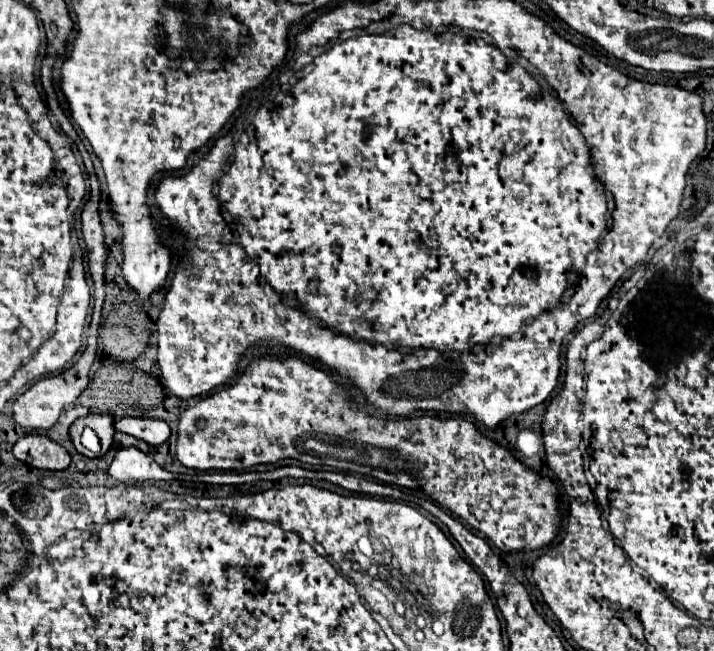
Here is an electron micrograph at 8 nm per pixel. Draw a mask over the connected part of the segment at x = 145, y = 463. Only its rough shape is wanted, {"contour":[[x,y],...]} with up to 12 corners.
{"contour":[[134,446],[118,450],[108,476],[124,484],[174,480],[150,454]]}

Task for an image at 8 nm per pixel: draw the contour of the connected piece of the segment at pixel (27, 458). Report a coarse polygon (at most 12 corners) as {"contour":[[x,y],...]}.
{"contour":[[26,434],[12,452],[34,468],[64,470],[68,450],[42,434]]}

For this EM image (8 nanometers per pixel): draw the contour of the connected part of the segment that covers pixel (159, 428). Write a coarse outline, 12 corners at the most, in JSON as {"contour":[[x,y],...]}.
{"contour":[[122,416],[116,430],[152,446],[170,438],[170,426],[158,418]]}

